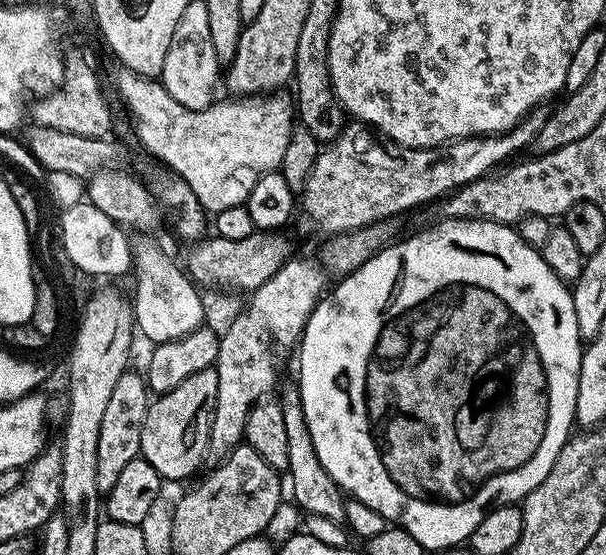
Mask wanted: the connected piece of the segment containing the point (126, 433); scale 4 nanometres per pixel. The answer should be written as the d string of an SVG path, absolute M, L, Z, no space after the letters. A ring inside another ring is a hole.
M128 368L116 380L116 388L112 391L112 400L108 400L108 408L104 411L104 420L100 420L100 444L96 444L96 484L99 495L109 495L120 480L120 472L132 464L132 460L140 457L140 432L144 428L146 408L148 405L148 387L145 377L134 368Z

